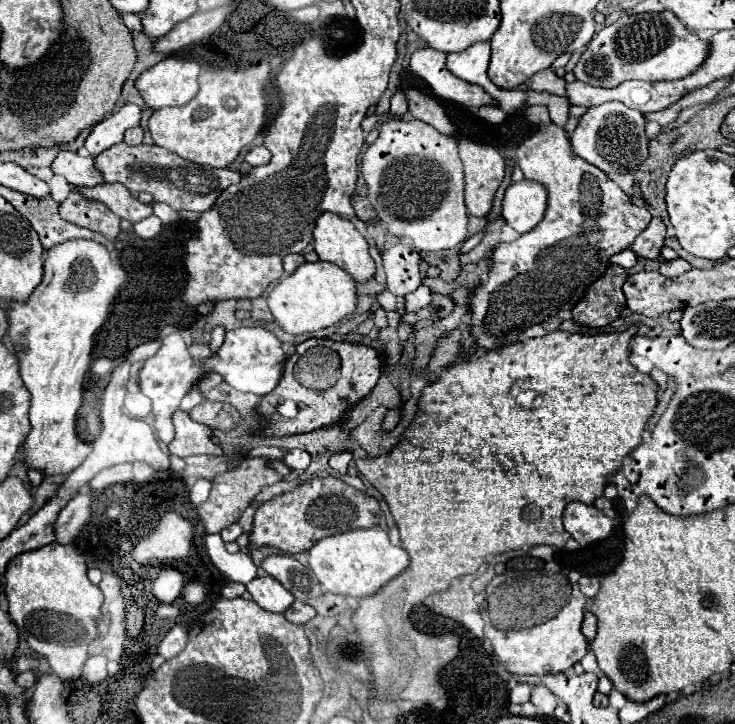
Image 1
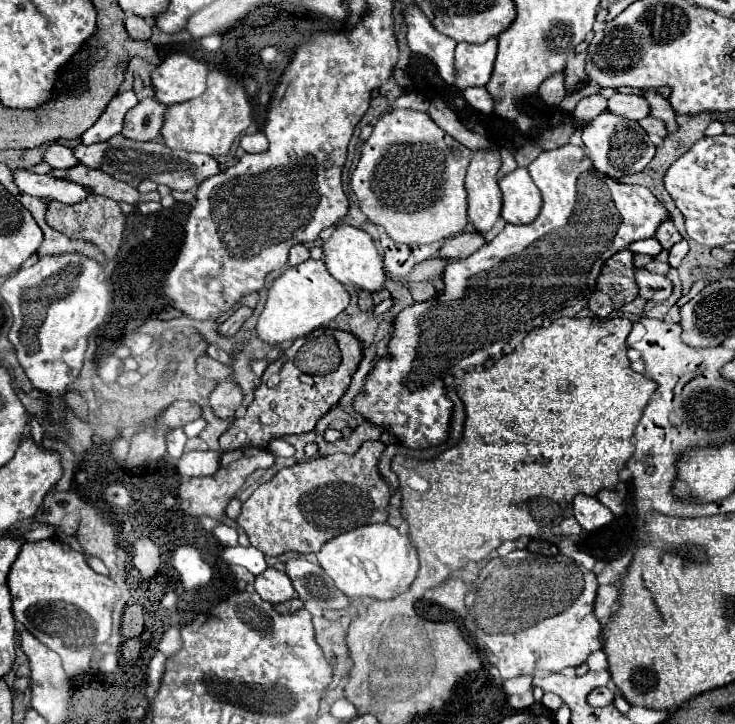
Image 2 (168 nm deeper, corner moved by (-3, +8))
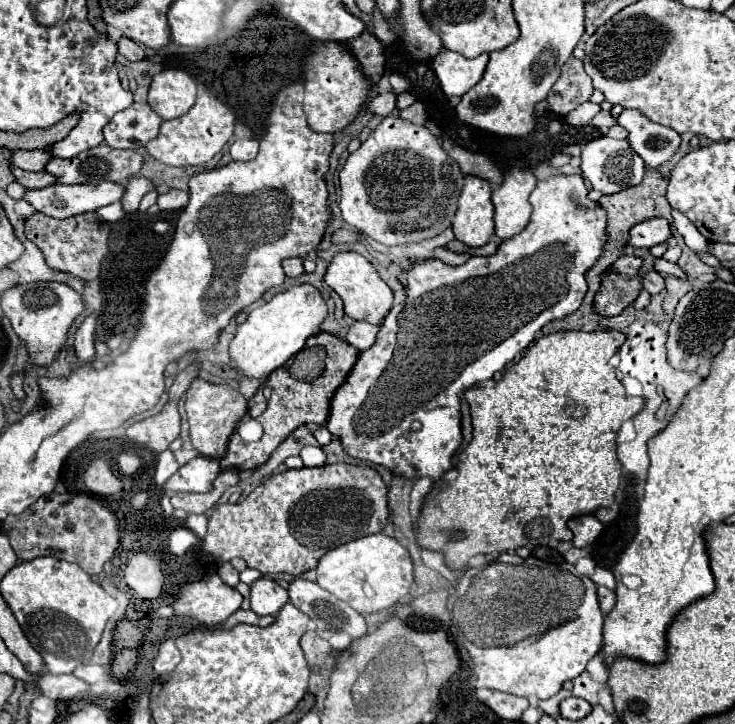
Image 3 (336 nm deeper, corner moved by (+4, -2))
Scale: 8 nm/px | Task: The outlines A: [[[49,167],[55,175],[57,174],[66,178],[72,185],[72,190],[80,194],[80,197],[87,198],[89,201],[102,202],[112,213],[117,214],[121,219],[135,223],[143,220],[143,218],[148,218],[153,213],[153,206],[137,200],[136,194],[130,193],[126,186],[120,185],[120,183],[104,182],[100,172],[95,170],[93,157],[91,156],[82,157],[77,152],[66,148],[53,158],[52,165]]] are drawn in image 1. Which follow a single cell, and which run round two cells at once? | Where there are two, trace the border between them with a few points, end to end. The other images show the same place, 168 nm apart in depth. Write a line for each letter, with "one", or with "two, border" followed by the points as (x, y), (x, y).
A: two, border (102, 181), (91, 186), (72, 185)

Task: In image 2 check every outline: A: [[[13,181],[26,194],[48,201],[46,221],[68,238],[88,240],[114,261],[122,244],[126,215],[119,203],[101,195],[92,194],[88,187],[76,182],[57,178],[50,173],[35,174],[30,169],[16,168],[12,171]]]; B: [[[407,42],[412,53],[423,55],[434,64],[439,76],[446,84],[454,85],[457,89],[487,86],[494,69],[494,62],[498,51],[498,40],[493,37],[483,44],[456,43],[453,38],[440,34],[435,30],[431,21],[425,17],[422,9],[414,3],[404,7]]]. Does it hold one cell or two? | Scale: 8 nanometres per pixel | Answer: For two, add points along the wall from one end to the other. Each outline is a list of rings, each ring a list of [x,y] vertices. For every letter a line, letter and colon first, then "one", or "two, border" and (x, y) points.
A: two, border (91, 194), (75, 204), (68, 204), (57, 200), (48, 201)
B: two, border (456, 43), (453, 50), (454, 84)

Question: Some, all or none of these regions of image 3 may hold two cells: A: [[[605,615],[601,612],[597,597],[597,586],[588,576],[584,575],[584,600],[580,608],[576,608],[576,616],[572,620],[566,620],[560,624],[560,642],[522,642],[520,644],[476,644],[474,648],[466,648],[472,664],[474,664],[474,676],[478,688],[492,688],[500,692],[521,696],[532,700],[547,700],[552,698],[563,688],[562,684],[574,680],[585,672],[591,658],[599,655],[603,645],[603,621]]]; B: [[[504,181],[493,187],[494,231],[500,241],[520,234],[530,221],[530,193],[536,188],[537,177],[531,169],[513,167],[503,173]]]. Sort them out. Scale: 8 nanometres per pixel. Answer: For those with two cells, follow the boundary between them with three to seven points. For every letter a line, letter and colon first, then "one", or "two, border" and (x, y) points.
A: one
B: one

